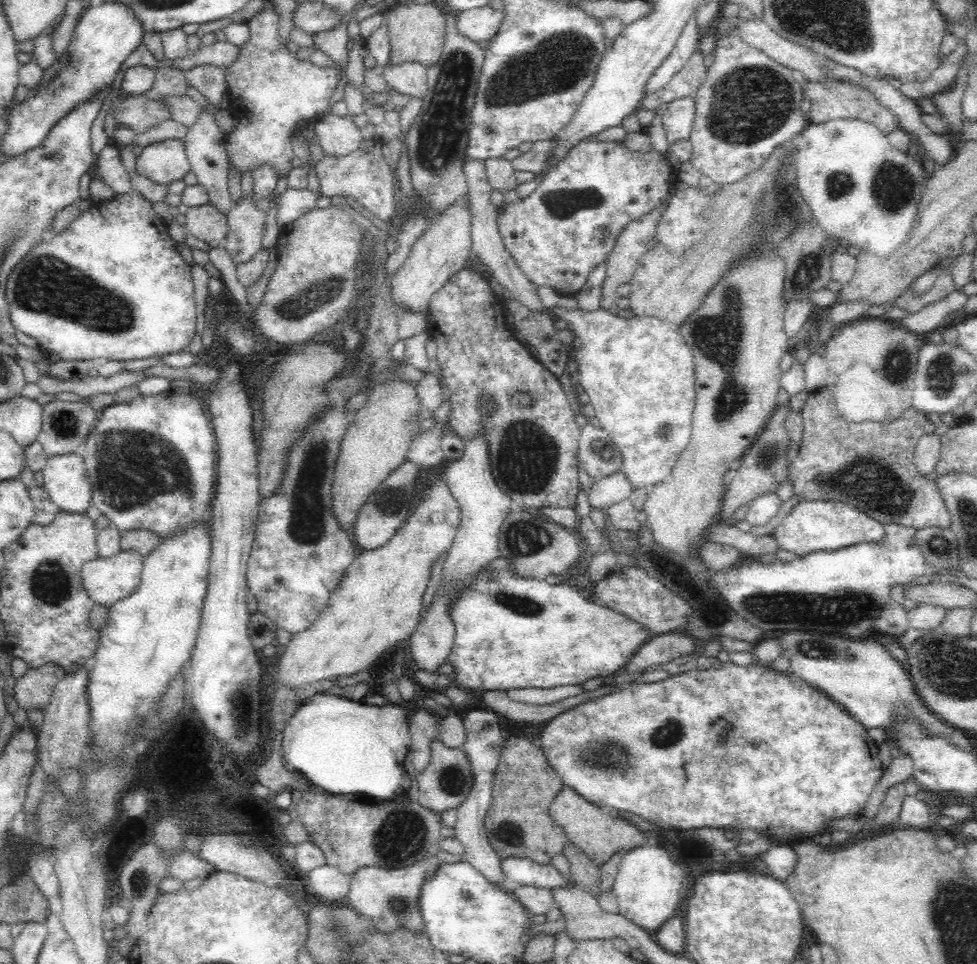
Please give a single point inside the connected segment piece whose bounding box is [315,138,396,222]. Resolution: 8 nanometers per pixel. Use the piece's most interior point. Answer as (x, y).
(364, 175)

